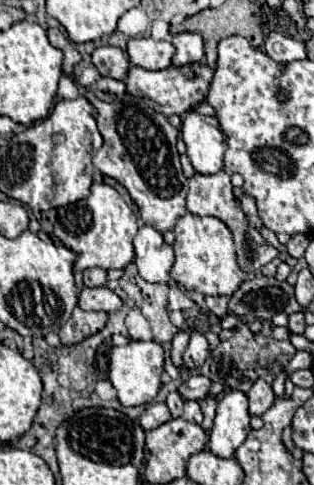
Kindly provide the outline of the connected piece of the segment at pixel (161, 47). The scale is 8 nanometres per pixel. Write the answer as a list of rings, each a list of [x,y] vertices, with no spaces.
[[[152,37],[130,39],[128,41],[128,57],[132,65],[142,69],[166,69],[172,65],[174,45],[170,41],[154,41]]]

